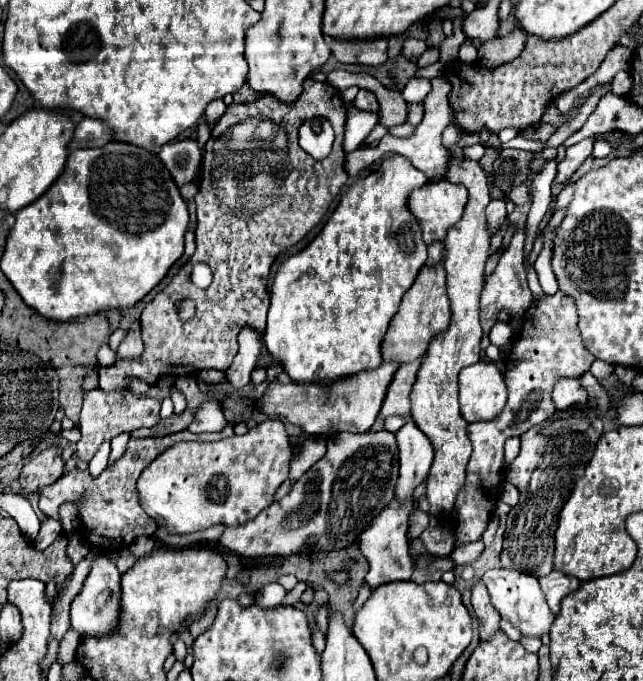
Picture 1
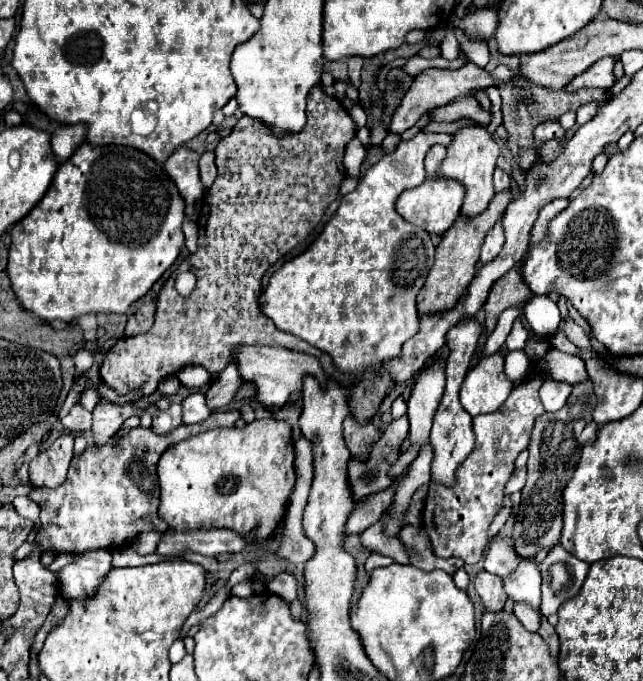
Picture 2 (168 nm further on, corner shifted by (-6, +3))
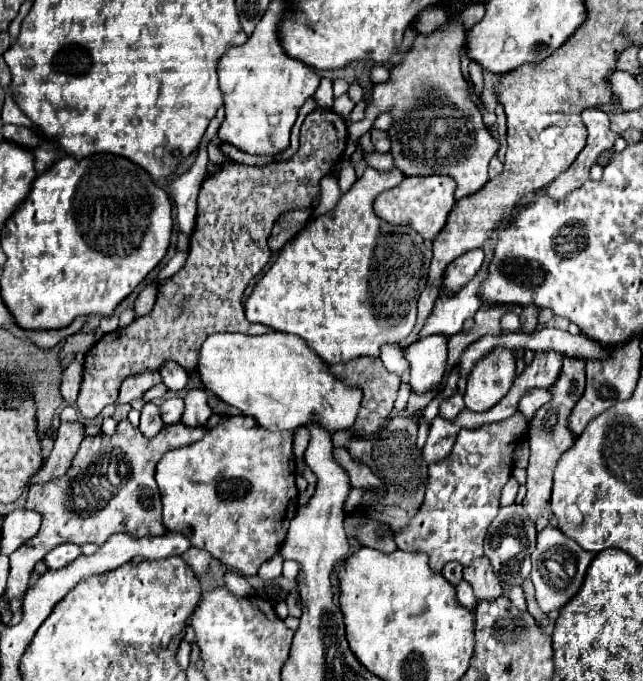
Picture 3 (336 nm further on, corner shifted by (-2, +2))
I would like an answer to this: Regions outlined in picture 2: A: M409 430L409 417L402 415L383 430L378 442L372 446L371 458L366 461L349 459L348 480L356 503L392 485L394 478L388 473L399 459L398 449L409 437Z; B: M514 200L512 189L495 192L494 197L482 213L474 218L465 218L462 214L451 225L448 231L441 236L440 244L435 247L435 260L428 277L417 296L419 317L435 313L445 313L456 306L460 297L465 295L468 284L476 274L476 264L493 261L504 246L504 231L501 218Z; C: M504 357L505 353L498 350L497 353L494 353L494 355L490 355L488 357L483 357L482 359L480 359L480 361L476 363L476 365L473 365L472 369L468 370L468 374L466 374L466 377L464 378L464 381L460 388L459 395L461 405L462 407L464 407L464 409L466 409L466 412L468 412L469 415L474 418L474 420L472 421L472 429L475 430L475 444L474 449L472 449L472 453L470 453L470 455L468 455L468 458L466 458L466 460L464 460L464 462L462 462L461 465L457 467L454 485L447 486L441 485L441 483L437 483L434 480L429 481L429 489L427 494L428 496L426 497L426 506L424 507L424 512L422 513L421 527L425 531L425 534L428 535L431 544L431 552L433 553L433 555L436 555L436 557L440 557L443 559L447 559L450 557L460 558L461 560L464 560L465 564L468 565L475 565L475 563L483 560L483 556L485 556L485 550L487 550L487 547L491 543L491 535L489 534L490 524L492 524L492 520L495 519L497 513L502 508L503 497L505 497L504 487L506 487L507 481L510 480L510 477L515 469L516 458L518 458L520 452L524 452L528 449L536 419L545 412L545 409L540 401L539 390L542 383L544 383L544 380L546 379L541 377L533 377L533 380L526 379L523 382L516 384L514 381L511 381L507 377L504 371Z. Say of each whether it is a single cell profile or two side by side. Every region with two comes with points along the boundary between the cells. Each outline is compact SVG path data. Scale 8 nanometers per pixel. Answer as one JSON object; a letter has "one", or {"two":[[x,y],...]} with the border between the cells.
{"A":"one","B":{"two":[[500,220],[483,238],[479,250],[479,260]]},"C":{"two":[[516,384],[496,410],[478,414],[474,418]]}}

